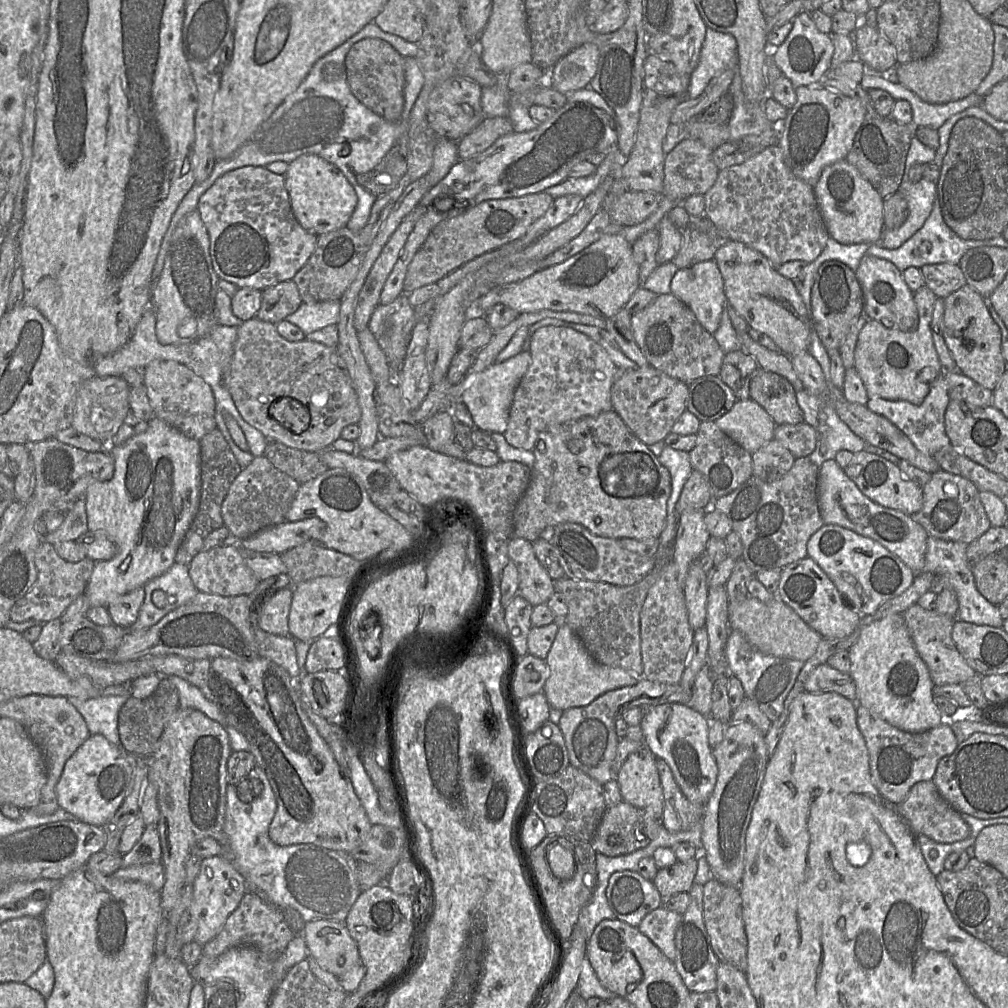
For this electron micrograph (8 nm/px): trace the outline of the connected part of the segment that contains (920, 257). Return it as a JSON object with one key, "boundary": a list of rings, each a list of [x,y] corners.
{"boundary":[[[938,195],[935,199],[932,212],[923,227],[917,231],[898,249],[887,249],[880,244],[871,244],[867,250],[867,255],[880,259],[885,259],[894,264],[900,272],[904,272],[909,267],[922,268],[924,265],[950,263],[958,265],[963,255],[970,249],[986,246],[984,240],[963,240],[958,237],[945,223]]]}

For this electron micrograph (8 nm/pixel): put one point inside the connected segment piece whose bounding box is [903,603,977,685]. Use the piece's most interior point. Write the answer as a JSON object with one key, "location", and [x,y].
{"location":[931,632]}

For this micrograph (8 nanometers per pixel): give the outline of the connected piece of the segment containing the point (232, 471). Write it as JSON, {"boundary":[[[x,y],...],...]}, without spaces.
{"boundary":[[[218,428],[206,434],[199,442],[201,446],[201,497],[199,509],[175,556],[177,563],[188,566],[192,559],[202,551],[204,540],[209,533],[223,526],[222,503],[231,484],[242,471],[242,467]]]}

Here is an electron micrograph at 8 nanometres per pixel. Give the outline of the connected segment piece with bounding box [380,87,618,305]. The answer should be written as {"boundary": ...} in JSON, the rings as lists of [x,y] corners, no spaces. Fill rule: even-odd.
{"boundary":[[[586,87],[567,95],[566,104],[553,116],[528,132],[509,133],[497,139],[485,151],[458,160],[449,173],[431,187],[420,200],[425,212],[416,222],[389,274],[380,295],[380,304],[393,302],[403,291],[412,259],[440,222],[456,217],[479,203],[491,199],[522,197],[543,192],[568,178],[570,169],[595,153],[610,151],[618,141],[618,119],[614,110],[593,89]],[[432,204],[446,212],[435,212]]]}

